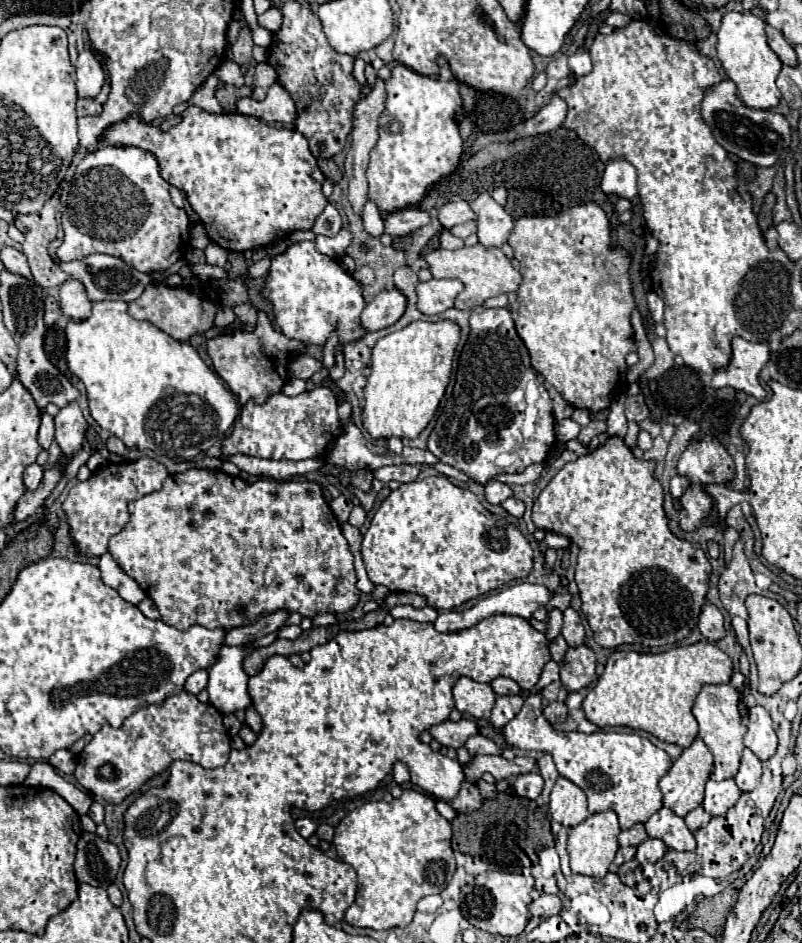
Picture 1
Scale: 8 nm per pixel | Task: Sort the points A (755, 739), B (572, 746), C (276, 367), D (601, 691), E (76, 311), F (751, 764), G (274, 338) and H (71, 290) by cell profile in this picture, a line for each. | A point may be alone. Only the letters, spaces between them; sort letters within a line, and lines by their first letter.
A
B
C G
D
E H
F

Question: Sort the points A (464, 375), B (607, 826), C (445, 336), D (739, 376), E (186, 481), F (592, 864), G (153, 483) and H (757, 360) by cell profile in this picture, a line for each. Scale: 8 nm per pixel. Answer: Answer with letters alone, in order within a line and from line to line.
A
B F
C
D H
E
G

